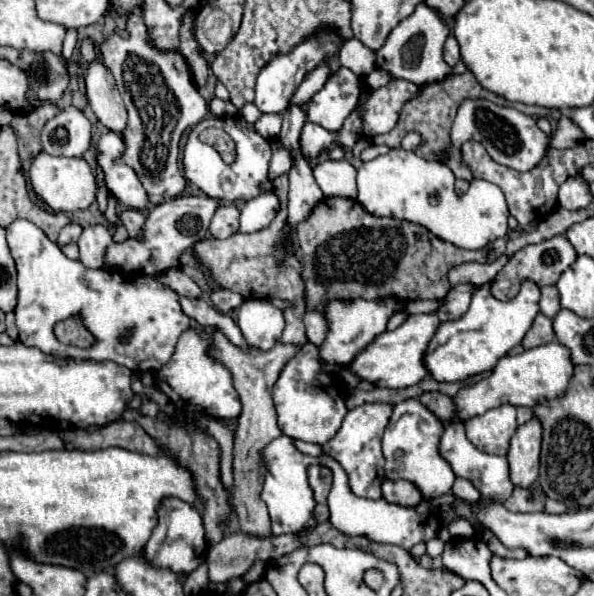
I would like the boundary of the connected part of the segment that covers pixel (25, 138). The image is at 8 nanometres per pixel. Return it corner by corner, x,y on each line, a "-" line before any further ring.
47,102
41,108
37,108
37,112
25,114
25,116
17,116
17,132
19,132
19,158
27,160
39,154
41,148
41,130
45,126
45,122
53,116
57,116
61,110
59,106

